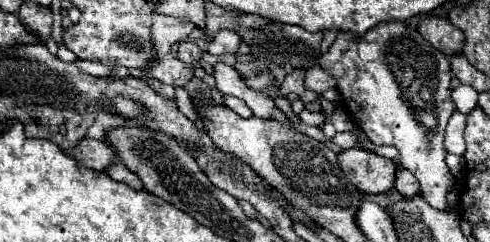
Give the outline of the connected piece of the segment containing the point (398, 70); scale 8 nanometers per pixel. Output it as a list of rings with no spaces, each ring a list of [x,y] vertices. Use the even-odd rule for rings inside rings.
[[[389,21],[379,23],[377,27],[369,29],[363,37],[355,37],[349,31],[339,31],[335,43],[329,47],[329,51],[321,57],[319,65],[331,73],[337,79],[337,89],[343,95],[343,105],[351,113],[355,125],[371,139],[375,145],[393,145],[399,149],[401,165],[407,167],[423,187],[423,197],[429,201],[431,207],[439,211],[447,211],[447,193],[451,191],[451,185],[455,177],[451,175],[447,163],[445,163],[445,147],[443,147],[443,133],[445,125],[455,111],[455,105],[449,97],[451,91],[451,67],[449,59],[437,51],[429,41],[421,37],[421,33],[411,27],[405,21]],[[361,41],[373,41],[381,47],[383,55],[375,61],[363,61],[359,57],[359,43]]]

